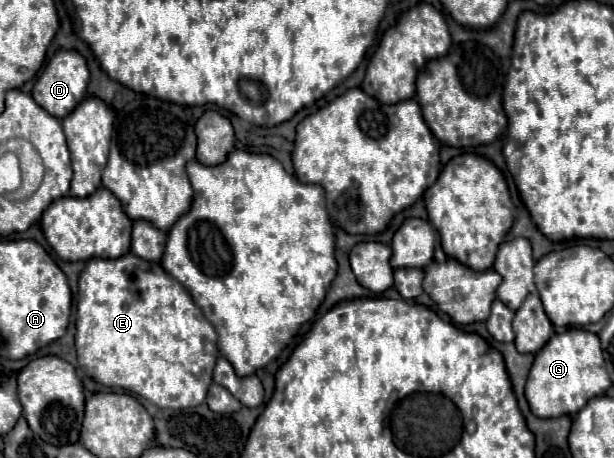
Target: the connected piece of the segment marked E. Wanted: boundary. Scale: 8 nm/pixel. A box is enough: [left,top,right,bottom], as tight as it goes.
[75,253,217,409]

